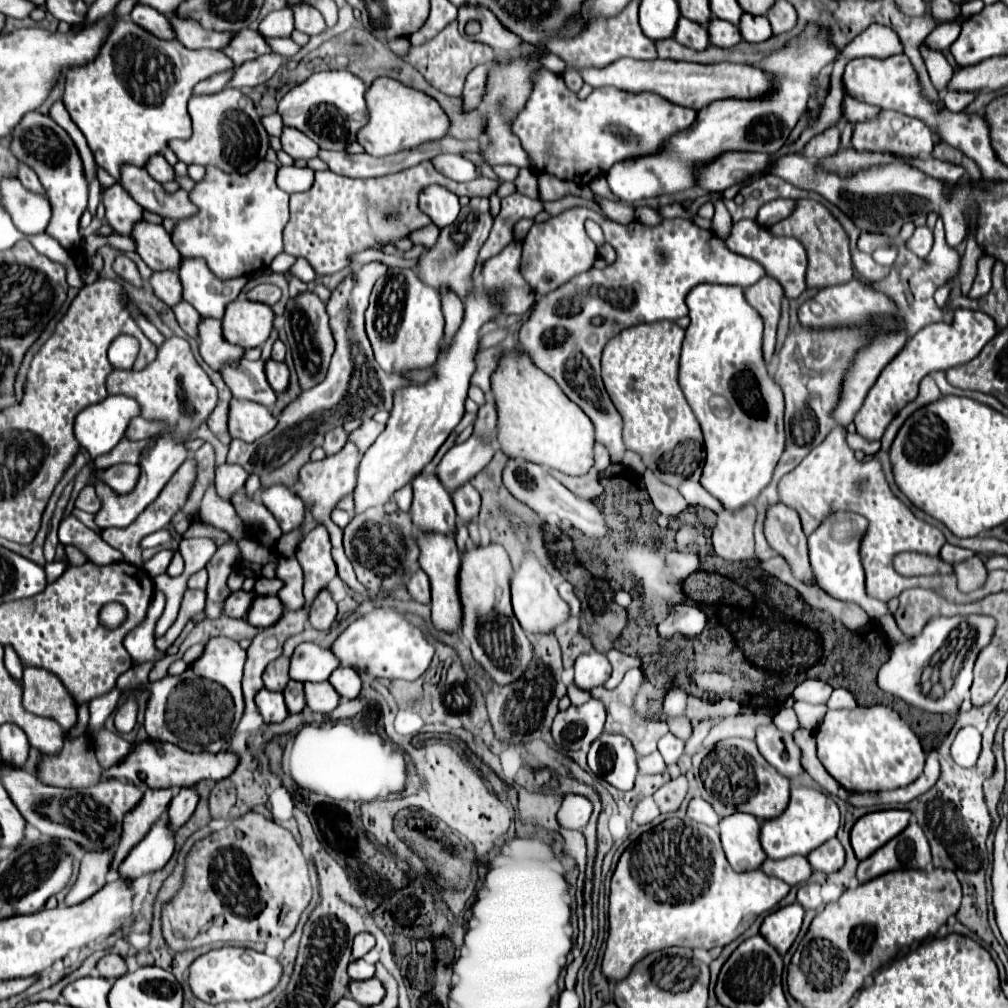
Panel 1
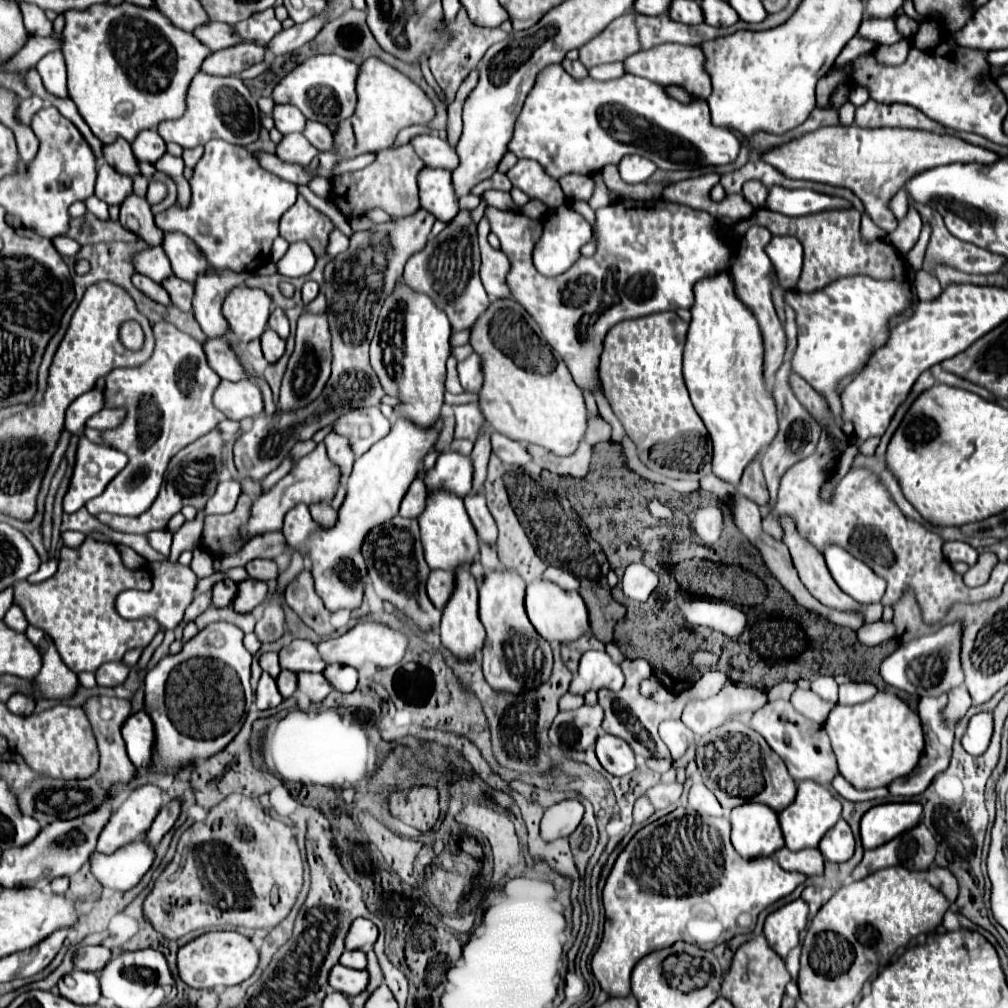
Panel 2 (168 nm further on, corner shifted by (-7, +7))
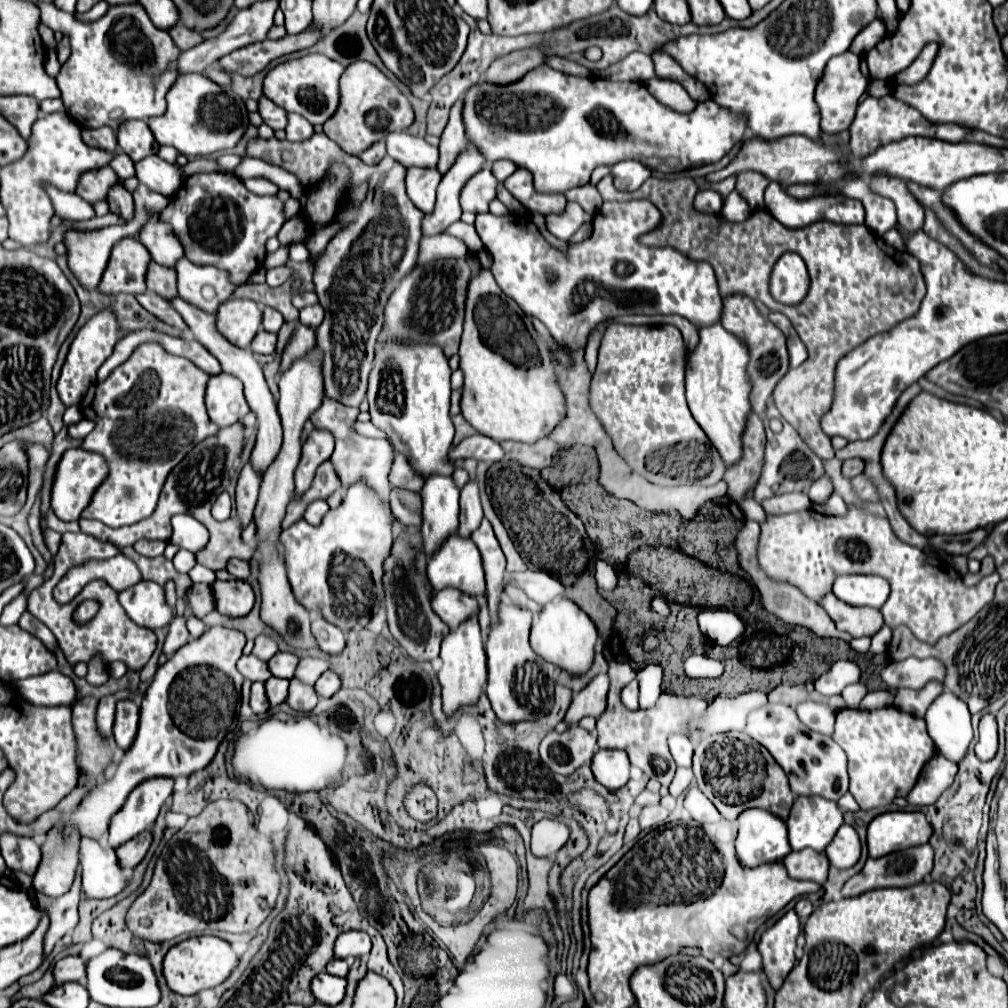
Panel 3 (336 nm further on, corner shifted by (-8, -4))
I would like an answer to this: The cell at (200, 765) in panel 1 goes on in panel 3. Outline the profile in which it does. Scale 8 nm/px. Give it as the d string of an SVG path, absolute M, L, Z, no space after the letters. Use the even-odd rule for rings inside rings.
M132 700L118 702L116 708L116 722L114 722L114 740L118 748L124 752L134 744L138 734L138 720L140 720L140 708Z

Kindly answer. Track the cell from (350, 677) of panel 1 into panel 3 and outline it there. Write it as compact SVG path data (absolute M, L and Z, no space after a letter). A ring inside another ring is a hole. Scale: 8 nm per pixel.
M324 672L320 678L318 678L318 682L316 682L316 692L318 692L318 696L324 696L324 698L330 698L330 696L334 696L338 690L340 690L340 676L338 674L334 674L334 672Z

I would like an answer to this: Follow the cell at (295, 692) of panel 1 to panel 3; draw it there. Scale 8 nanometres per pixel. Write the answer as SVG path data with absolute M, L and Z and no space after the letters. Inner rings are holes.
M270 678L266 682L266 696L270 700L272 706L278 706L282 702L286 702L286 696L288 696L288 680L282 680L282 678Z

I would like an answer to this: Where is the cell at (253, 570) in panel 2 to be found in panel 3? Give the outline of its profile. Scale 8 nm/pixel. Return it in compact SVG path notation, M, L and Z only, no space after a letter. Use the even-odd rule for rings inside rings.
M230 560L228 572L230 572L234 578L248 580L248 576L250 576L250 564L244 562L244 560Z

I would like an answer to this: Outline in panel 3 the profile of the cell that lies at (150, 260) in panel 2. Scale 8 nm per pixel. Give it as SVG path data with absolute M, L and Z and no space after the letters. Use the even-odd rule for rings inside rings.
M126 238L120 240L108 260L100 290L104 294L142 294L146 292L146 268L150 268L150 252L142 242Z

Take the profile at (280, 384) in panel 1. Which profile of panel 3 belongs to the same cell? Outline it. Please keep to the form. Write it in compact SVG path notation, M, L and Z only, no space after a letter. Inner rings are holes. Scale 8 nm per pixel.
M260 330L252 342L252 350L256 354L274 354L276 352L276 334Z

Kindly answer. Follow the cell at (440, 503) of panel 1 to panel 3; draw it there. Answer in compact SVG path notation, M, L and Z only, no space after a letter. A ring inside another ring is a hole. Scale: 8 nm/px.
M450 534L428 560L428 580L434 590L454 586L470 596L484 594L484 570L472 538Z

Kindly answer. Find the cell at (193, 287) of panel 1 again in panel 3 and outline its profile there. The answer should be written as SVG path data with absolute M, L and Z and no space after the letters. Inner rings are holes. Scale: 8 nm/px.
M154 214L150 218L150 224L144 226L144 230L140 234L140 242L148 248L152 258L166 268L174 268L176 260L184 258L182 244L174 236L170 224L158 222L158 214Z

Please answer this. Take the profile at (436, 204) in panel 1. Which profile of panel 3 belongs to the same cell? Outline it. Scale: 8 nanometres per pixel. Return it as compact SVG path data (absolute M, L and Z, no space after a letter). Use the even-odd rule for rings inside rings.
M408 168L406 174L406 190L410 200L416 208L420 208L424 214L430 214L434 210L436 202L436 188L442 180L442 174L432 168Z

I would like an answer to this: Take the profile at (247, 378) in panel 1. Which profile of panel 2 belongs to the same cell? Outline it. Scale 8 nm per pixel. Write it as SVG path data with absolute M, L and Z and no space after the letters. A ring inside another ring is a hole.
M207 339L203 343L205 349L205 357L207 363L213 371L217 371L219 377L229 379L229 381L239 381L239 379L247 379L247 373L241 369L241 365L237 365L237 355L229 349L225 339Z

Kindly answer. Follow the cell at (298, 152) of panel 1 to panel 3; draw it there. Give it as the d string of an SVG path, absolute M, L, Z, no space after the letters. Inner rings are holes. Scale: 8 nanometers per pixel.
M260 98L260 116L264 118L264 122L272 128L272 130L286 130L286 120L288 120L288 112L284 108L278 108L272 100L268 98Z

